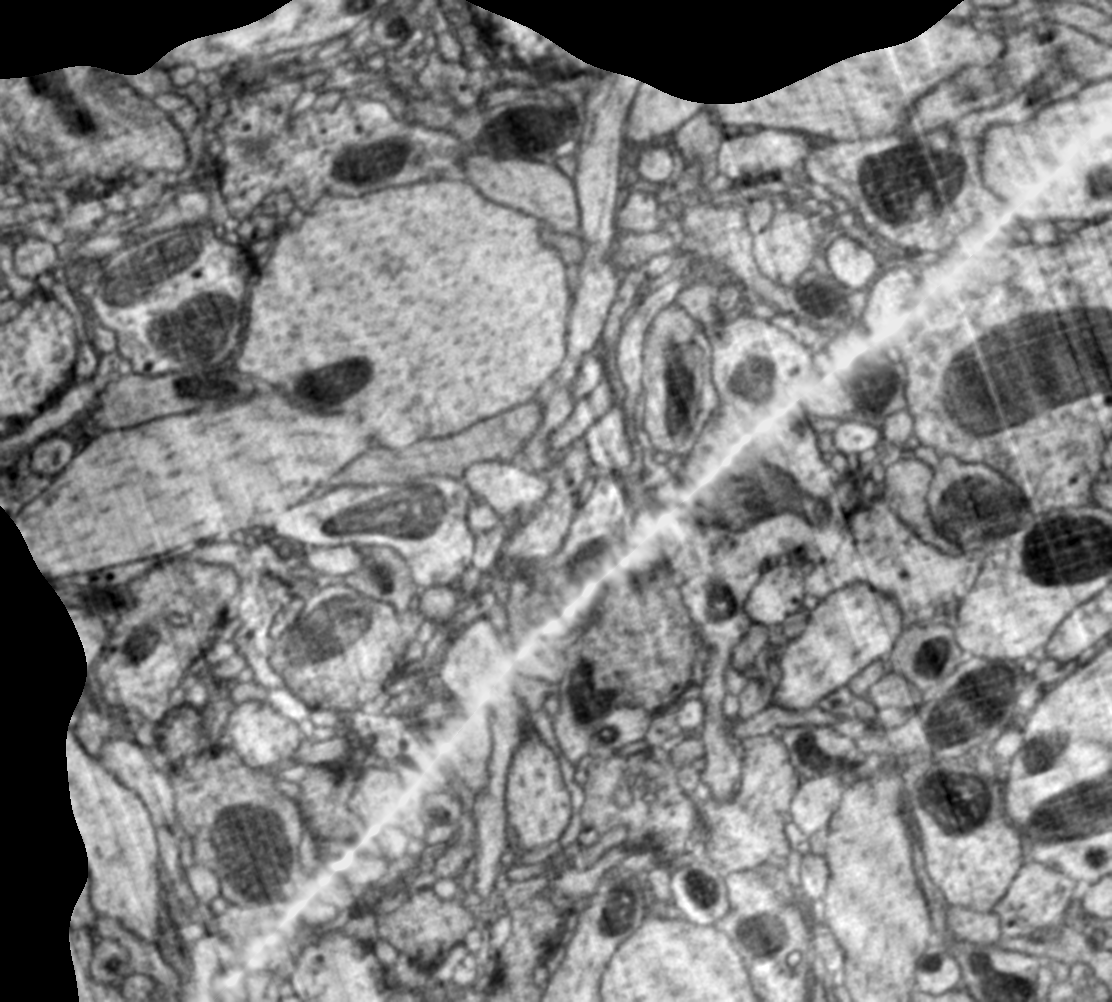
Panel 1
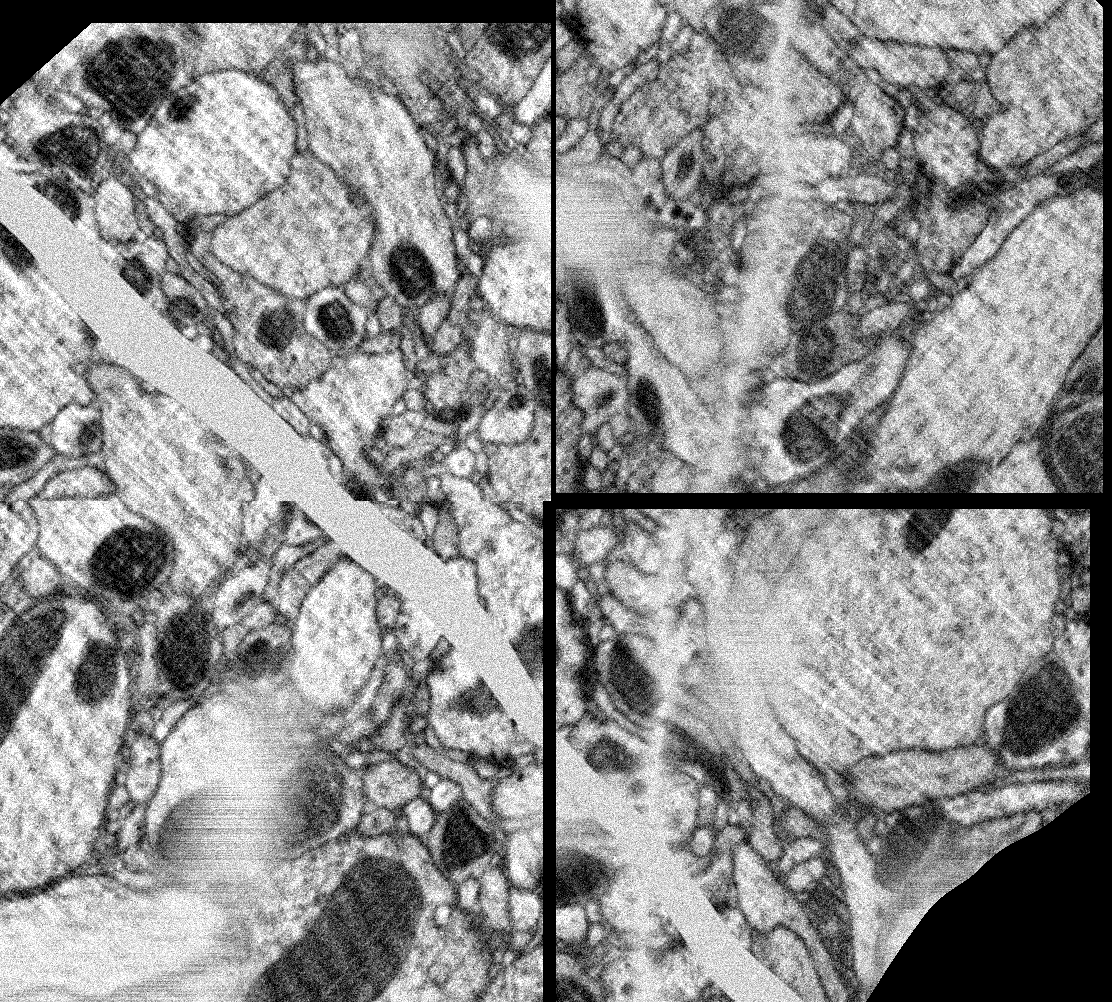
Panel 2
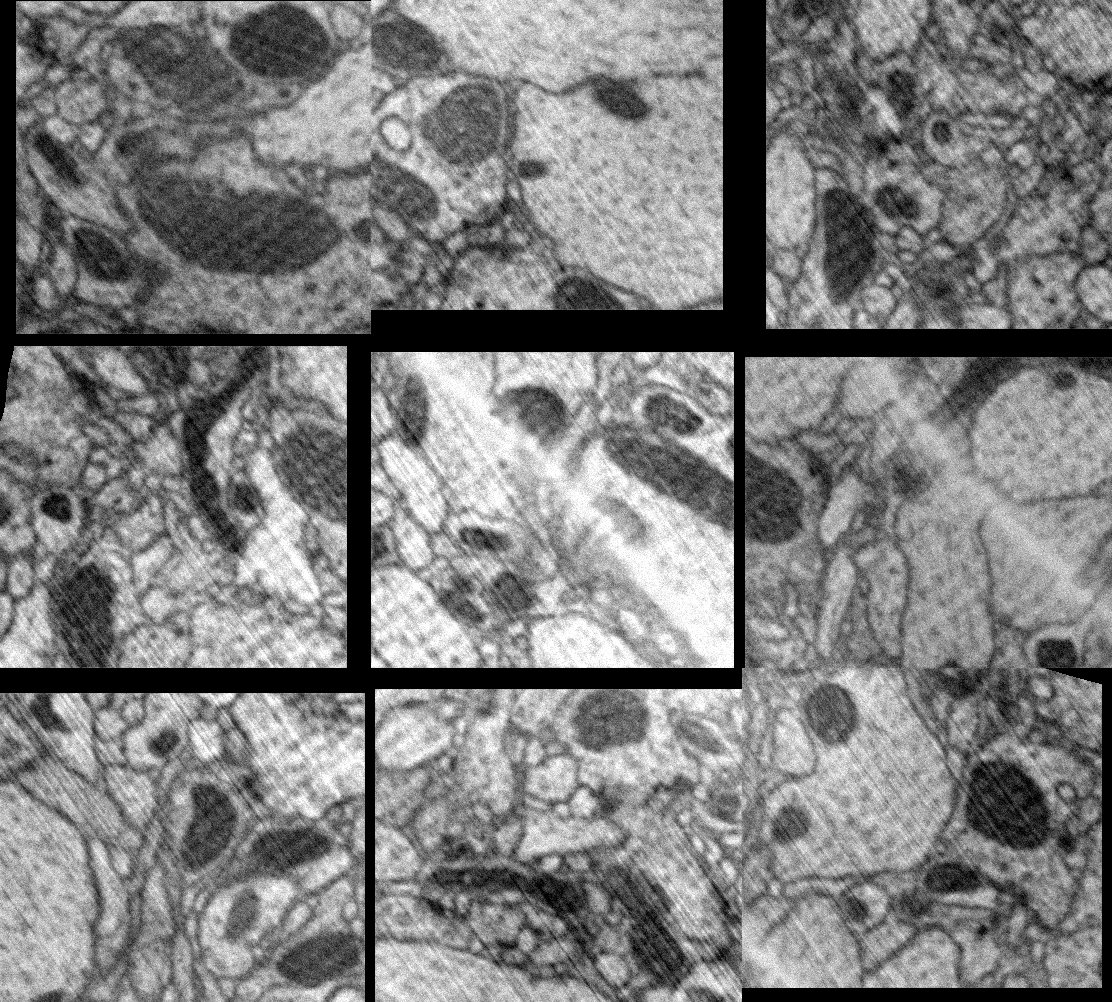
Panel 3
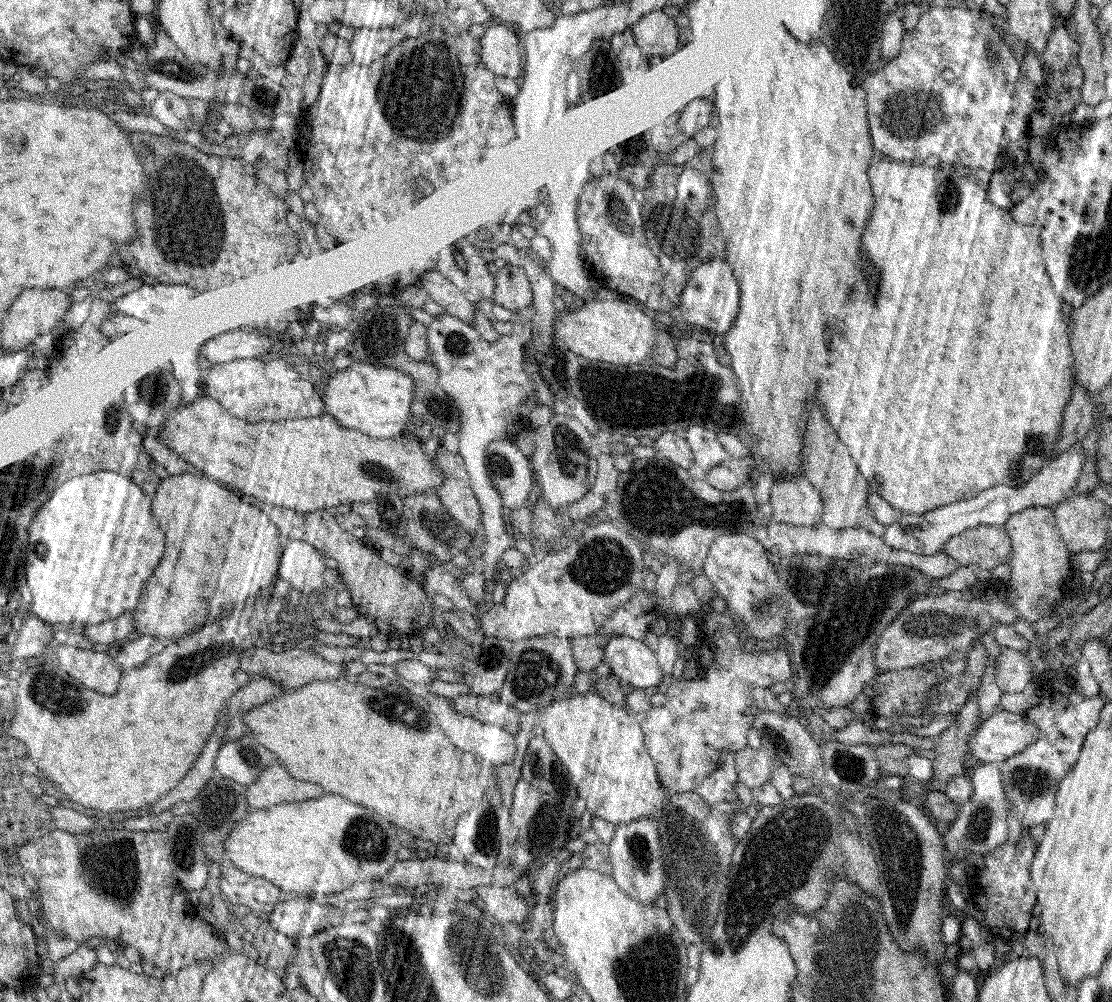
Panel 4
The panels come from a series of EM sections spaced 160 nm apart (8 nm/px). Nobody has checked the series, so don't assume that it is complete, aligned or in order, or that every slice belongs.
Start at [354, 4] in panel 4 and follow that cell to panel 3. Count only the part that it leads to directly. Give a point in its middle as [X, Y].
[145, 563]

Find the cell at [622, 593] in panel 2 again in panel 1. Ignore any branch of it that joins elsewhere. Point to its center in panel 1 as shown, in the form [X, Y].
[605, 438]

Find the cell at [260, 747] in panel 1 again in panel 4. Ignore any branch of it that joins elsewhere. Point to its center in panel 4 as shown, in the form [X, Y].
[499, 52]

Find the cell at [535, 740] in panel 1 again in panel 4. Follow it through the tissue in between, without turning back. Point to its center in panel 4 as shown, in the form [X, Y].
[376, 399]

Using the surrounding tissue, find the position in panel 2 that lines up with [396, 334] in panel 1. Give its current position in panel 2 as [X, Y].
[916, 579]

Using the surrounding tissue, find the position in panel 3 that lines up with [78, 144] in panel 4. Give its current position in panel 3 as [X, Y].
[304, 365]

